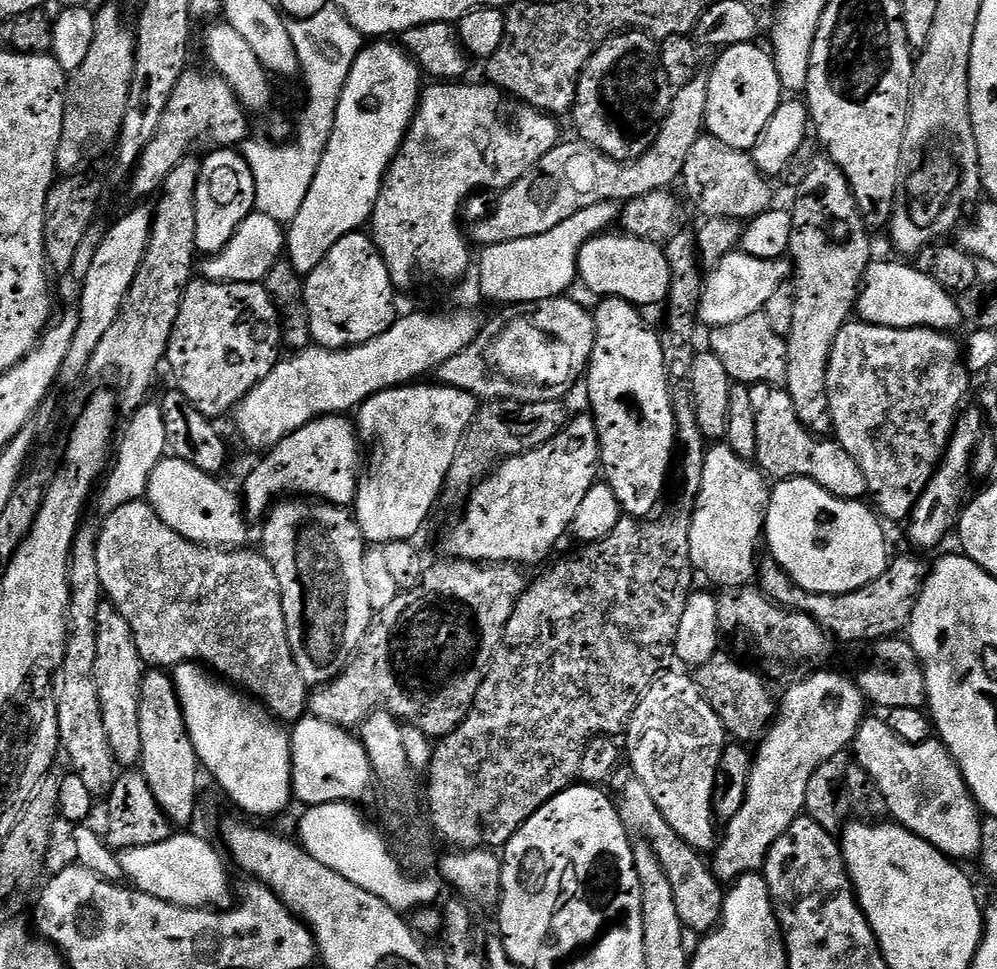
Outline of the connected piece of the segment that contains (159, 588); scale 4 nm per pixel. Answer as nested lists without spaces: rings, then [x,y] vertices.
[[[144,500],[130,502],[109,513],[104,520],[104,529],[99,529],[96,541],[100,587],[103,595],[130,622],[138,654],[145,665],[156,670],[172,670],[178,664],[189,662],[211,665],[225,681],[251,694],[263,707],[265,704],[269,708],[265,709],[277,721],[303,720],[308,712],[310,685],[302,678],[298,662],[294,662],[286,618],[282,614],[278,574],[274,574],[274,566],[263,551],[247,552],[249,549],[244,546],[225,550],[195,544],[170,530]]]

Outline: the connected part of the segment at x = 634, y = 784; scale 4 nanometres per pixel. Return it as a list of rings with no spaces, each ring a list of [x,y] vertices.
[[[617,770],[612,773],[610,788],[614,793],[614,803],[620,821],[625,828],[641,832],[643,839],[658,854],[658,862],[662,862],[662,870],[666,870],[666,878],[670,880],[670,890],[674,892],[674,906],[678,906],[678,918],[682,918],[685,929],[689,933],[707,934],[720,922],[724,909],[725,889],[710,871],[707,859],[696,849],[691,848],[678,834],[674,834],[674,826],[662,818],[658,806],[654,806],[654,798],[650,798],[650,790],[642,786],[642,782],[631,770]]]

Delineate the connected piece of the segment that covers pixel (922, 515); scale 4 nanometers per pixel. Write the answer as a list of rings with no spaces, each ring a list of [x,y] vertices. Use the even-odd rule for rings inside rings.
[[[967,414],[961,415],[956,421],[956,428],[952,431],[952,440],[940,461],[940,467],[930,478],[926,490],[918,498],[911,516],[906,521],[908,527],[908,540],[916,548],[936,548],[948,536],[948,531],[957,527],[965,503],[964,487],[968,480],[964,475],[968,472],[968,459],[980,440],[980,424],[971,420]]]

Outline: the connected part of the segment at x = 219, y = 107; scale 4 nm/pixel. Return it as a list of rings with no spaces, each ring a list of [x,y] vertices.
[[[186,70],[182,78],[178,78],[178,86],[174,86],[174,94],[170,94],[170,103],[166,105],[166,114],[162,114],[162,122],[158,122],[158,130],[154,138],[150,138],[150,146],[140,155],[140,162],[131,173],[132,192],[136,196],[155,197],[160,187],[170,178],[170,170],[178,166],[193,151],[192,147],[203,136],[212,136],[220,146],[240,146],[249,139],[249,113],[234,91],[221,76],[208,72],[192,72]]]

